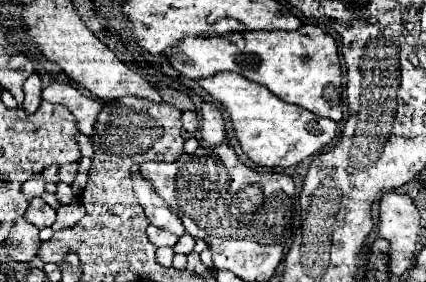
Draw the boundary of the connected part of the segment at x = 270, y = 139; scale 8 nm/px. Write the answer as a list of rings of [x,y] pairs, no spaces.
[[[223,71],[209,79],[201,79],[199,85],[225,107],[241,149],[257,165],[271,169],[299,165],[303,159],[323,151],[323,147],[329,145],[337,135],[337,123],[333,119],[319,117],[307,109],[289,105],[263,85],[249,81],[243,75]]]

